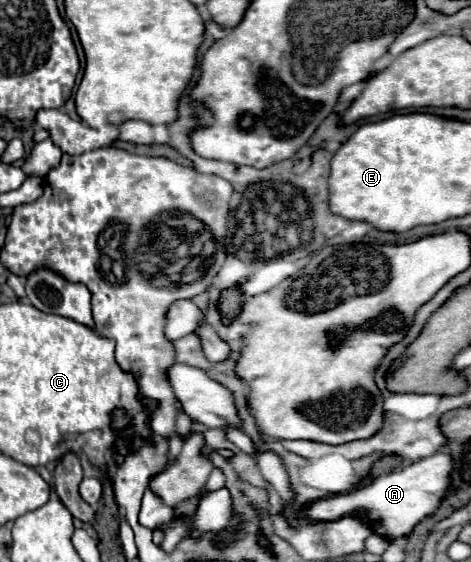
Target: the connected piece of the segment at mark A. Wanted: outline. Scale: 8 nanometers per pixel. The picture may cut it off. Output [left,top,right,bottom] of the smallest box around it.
[305,452,453,542]

